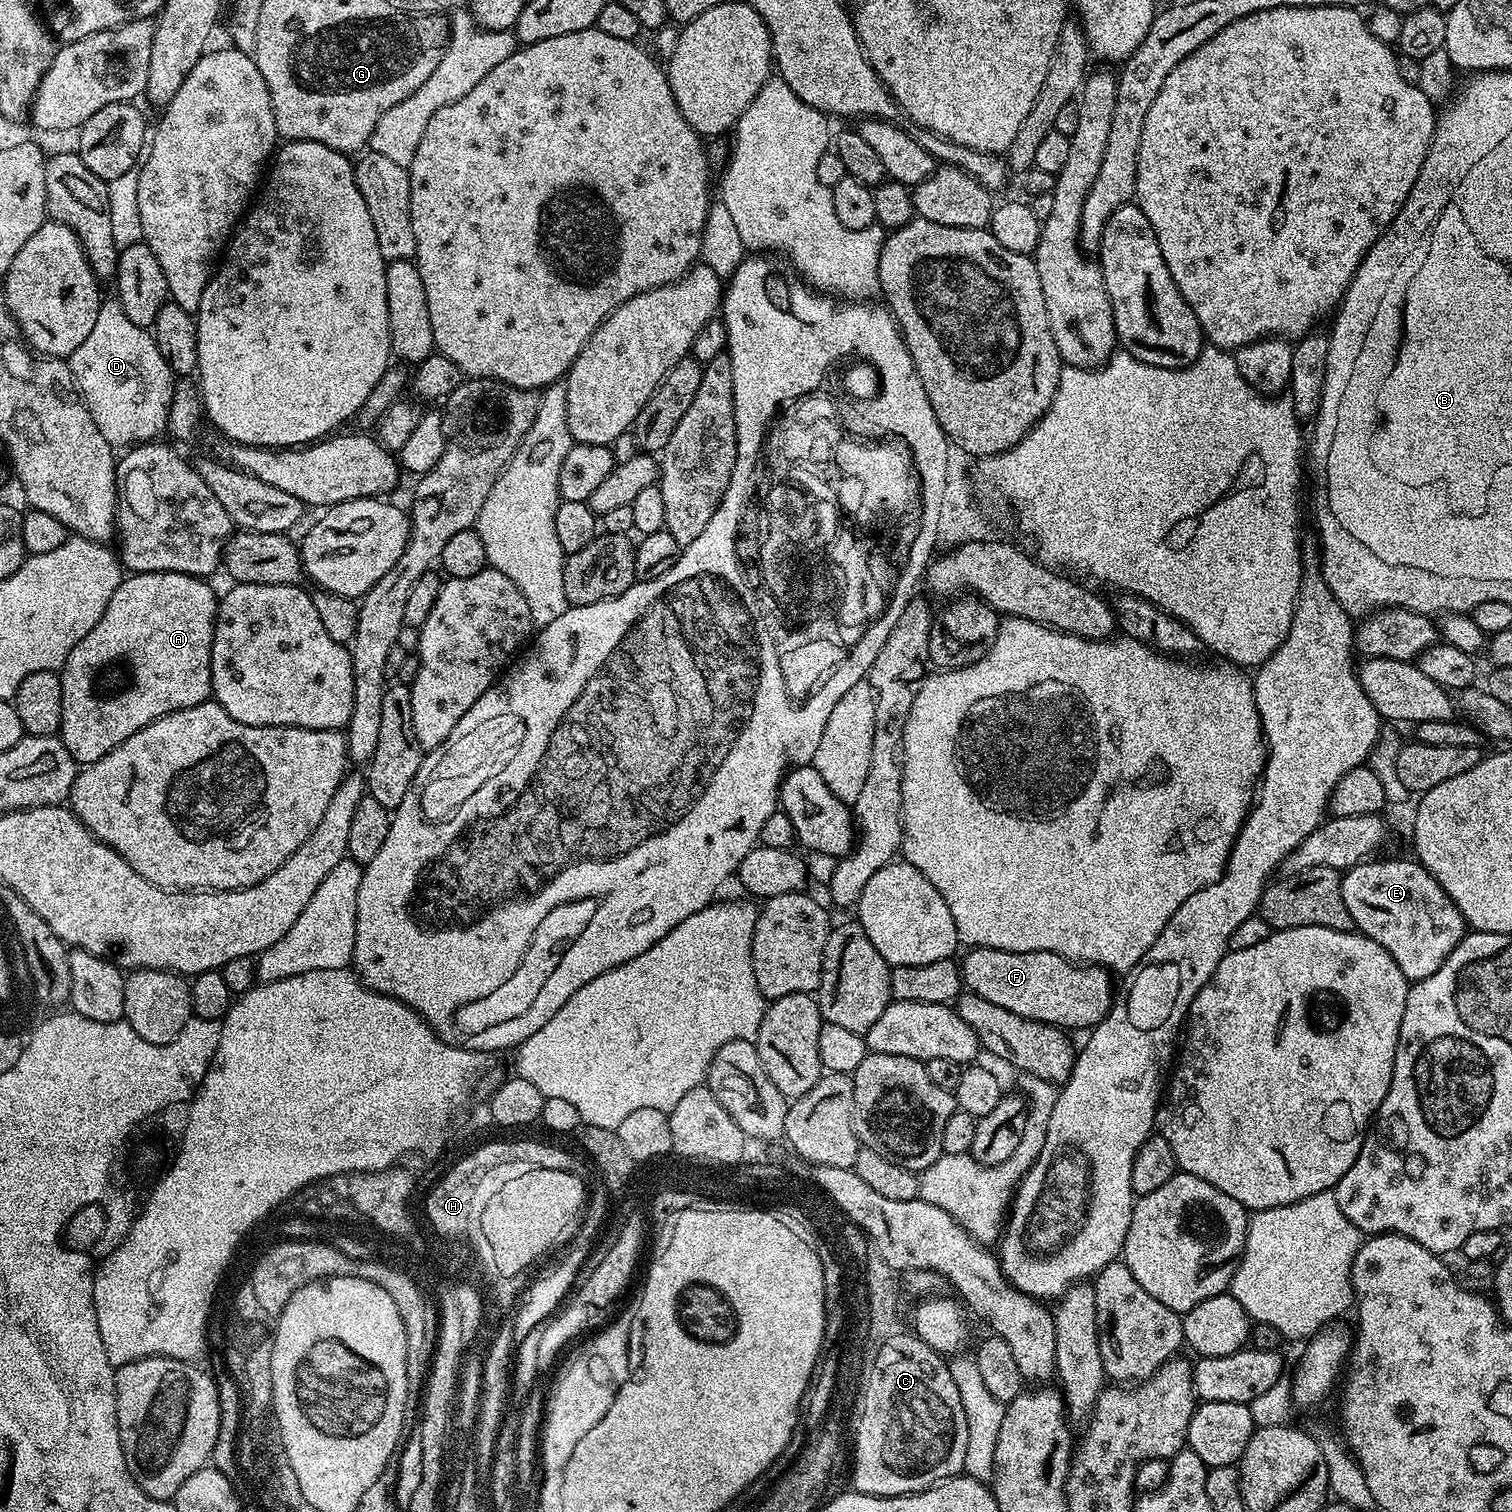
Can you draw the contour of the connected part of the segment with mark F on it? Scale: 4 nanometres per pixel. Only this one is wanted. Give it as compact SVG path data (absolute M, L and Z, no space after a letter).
M968 948L965 951L964 960L959 961L960 974L964 978L964 988L974 993L978 998L986 998L986 1002L994 1002L994 1006L1003 1006L1006 1010L1010 1010L1010 1014L1018 1014L1018 1018L1030 1018L1038 1022L1046 1022L1053 1024L1056 1028L1065 1030L1073 1030L1072 1028L1084 1028L1083 1030L1091 1030L1096 1027L1098 1022L1102 1022L1102 1018L1106 1018L1106 1014L1112 1009L1114 1003L1114 991L1112 992L1112 980L1109 969L1098 964L1081 964L1077 966L1073 961L1062 958L1053 952L1007 952L1001 948Z

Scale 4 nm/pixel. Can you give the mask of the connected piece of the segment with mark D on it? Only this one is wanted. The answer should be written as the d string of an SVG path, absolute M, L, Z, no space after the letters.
M109 298L101 303L94 330L90 330L86 342L67 361L80 399L106 442L113 446L132 446L141 438L159 437L156 435L167 429L177 377L166 358L162 358L162 350L158 350L151 331L134 326L126 318L119 300Z

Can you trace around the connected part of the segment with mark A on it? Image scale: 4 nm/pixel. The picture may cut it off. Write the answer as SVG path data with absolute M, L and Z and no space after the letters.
M138 572L125 575L121 579L118 590L114 590L114 598L110 598L102 618L98 618L94 630L90 630L90 634L86 634L86 638L82 638L82 642L78 642L78 646L74 646L74 650L70 650L60 672L62 722L58 735L61 742L66 746L66 750L70 750L70 754L75 758L77 765L83 766L98 762L98 758L110 754L110 750L114 750L122 742L126 742L126 738L130 738L130 734L142 730L147 724L152 724L158 718L171 712L180 712L183 708L201 704L212 696L210 658L212 657L212 626L216 623L218 592L215 592L208 583L207 579L187 576L181 572Z

